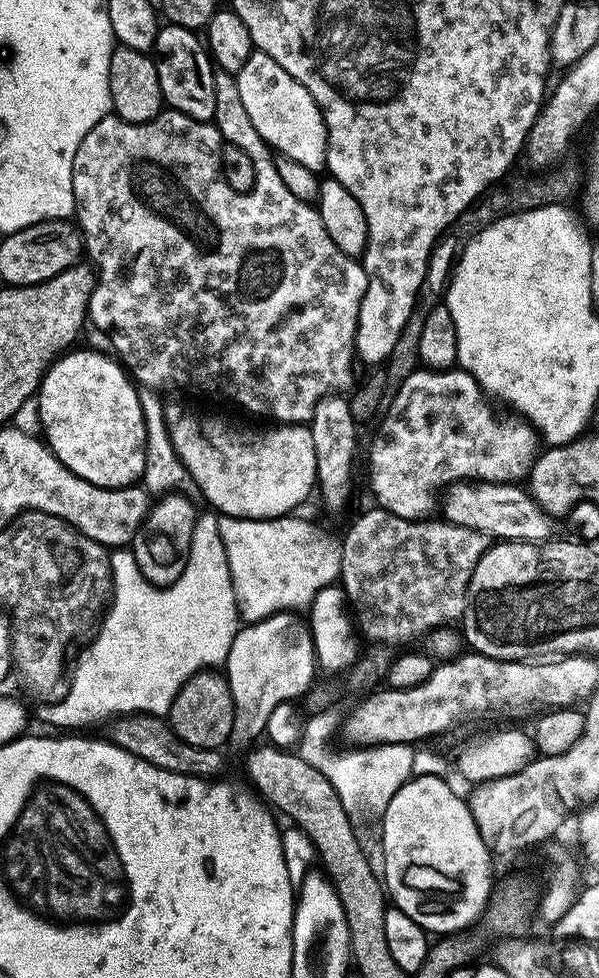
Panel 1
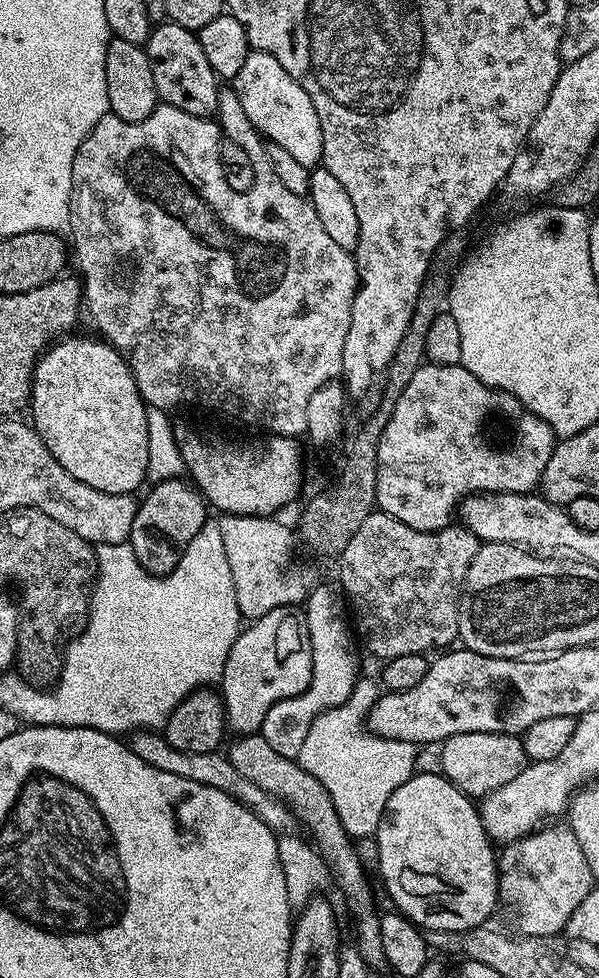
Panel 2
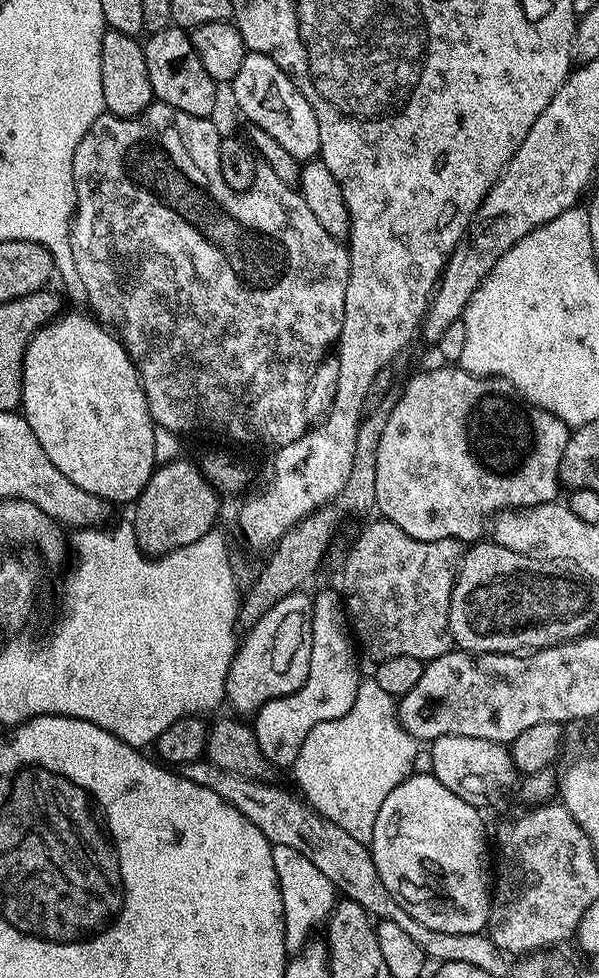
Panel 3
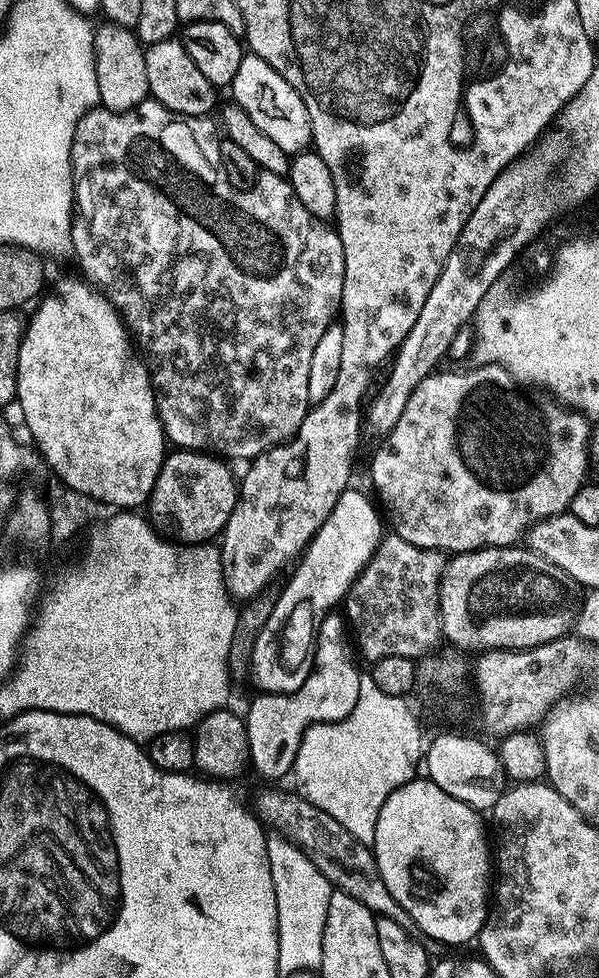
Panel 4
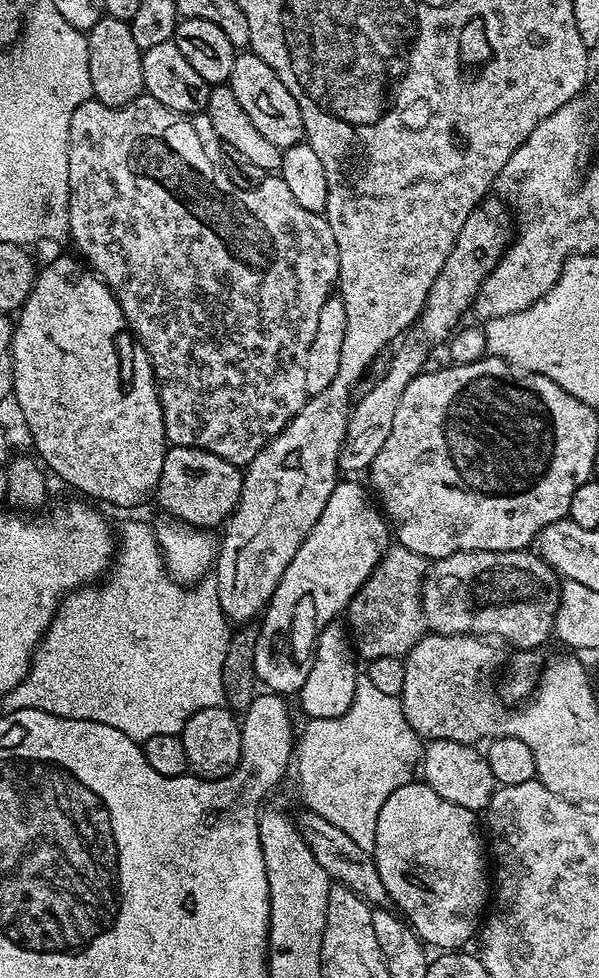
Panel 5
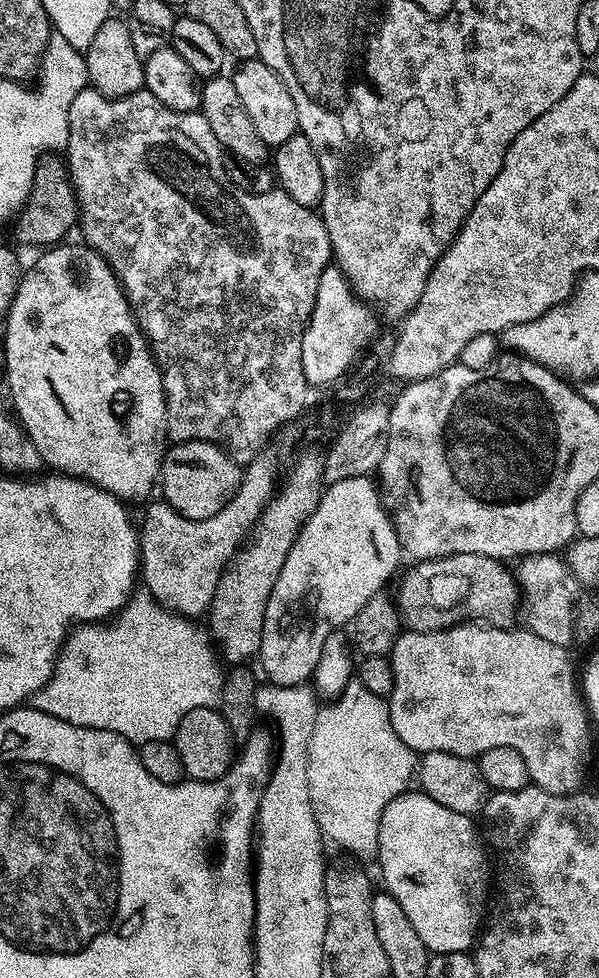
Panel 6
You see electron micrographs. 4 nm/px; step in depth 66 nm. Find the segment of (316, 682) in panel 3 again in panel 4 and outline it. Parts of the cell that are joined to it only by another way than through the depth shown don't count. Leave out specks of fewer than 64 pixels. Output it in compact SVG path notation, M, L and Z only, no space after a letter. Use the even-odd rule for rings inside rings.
M338 612L324 615L317 623L312 668L306 682L292 693L257 693L244 713L249 761L253 769L256 768L266 778L287 777L293 771L305 731L314 724L340 721L348 717L358 702L362 672L354 662L356 652L345 617L341 613L338 615Z

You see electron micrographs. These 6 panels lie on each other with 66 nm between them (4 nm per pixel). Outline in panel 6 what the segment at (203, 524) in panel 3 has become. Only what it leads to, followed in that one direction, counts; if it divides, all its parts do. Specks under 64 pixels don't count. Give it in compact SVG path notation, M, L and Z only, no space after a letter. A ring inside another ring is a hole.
M191 440L185 444L173 443L160 462L159 491L164 491L163 503L191 520L205 520L232 501L240 489L241 465L235 464L219 444Z

